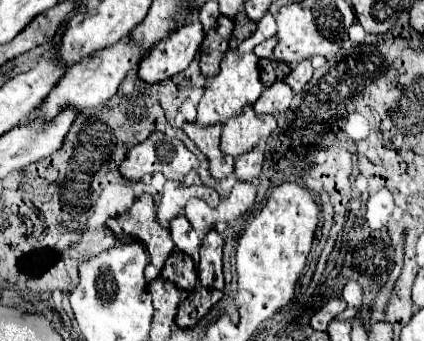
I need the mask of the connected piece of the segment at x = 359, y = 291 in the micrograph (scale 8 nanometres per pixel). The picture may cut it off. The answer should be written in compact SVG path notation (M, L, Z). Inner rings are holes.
M349 281L343 289L343 299L347 301L347 309L343 311L343 319L351 319L359 313L361 309L361 299L363 299L363 287L357 281Z

